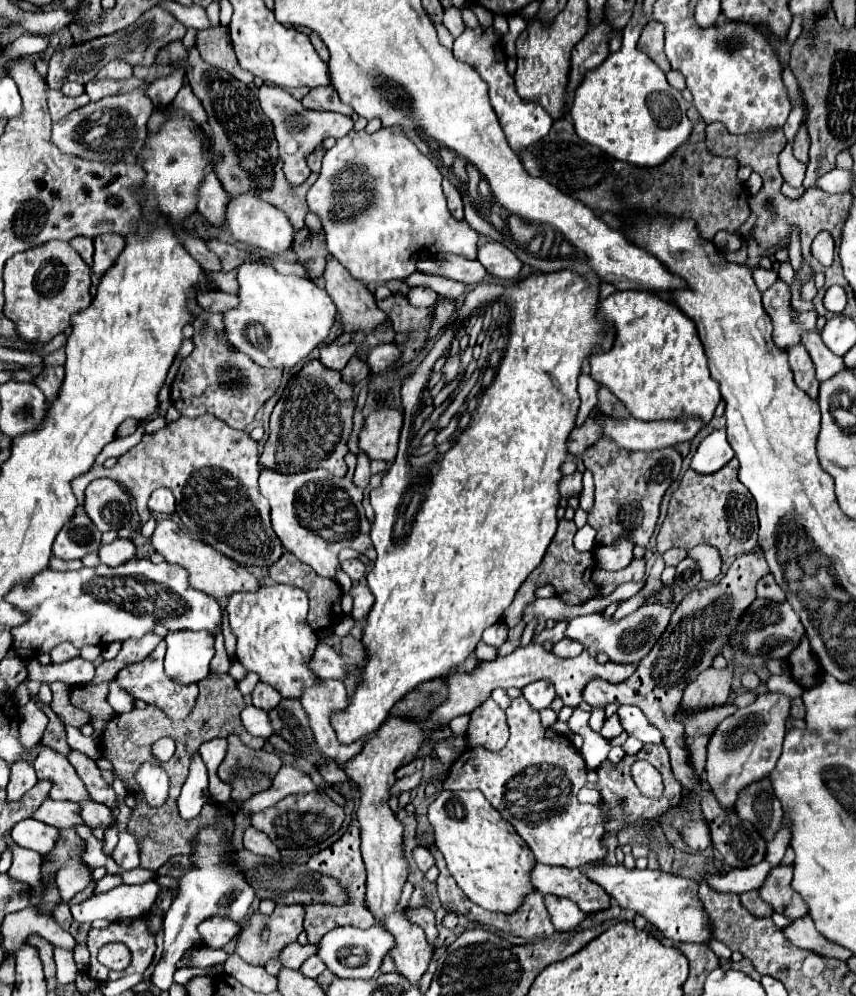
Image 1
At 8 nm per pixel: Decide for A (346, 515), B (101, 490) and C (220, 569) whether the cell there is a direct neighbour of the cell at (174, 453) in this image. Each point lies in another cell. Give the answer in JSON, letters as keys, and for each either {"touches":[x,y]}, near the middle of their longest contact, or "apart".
{"A":{"touches":[269,508]},"B":{"touches":[107,478]},"C":{"touches":[207,543]}}

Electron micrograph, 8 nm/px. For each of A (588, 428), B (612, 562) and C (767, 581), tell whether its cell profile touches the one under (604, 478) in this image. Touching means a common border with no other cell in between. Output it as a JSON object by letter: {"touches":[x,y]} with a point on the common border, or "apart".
{"A":{"touches":[589,445]},"B":{"touches":[615,541]},"C":"apart"}

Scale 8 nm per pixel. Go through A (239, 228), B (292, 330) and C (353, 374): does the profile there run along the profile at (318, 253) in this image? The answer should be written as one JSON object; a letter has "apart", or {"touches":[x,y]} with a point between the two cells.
{"A":{"touches":[293,239]},"B":{"touches":[314,280]},"C":"apart"}

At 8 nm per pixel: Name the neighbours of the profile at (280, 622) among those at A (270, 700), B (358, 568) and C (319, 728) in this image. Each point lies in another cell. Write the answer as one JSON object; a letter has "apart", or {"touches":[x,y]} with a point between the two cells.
{"A":{"touches":[271,686]},"B":"apart","C":{"touches":[307,686]}}

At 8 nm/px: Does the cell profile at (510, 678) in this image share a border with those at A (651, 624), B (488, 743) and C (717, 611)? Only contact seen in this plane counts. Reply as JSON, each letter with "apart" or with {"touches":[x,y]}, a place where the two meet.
{"A":{"touches":[623,664]},"B":{"touches":[480,704]},"C":{"touches":[606,681]}}

